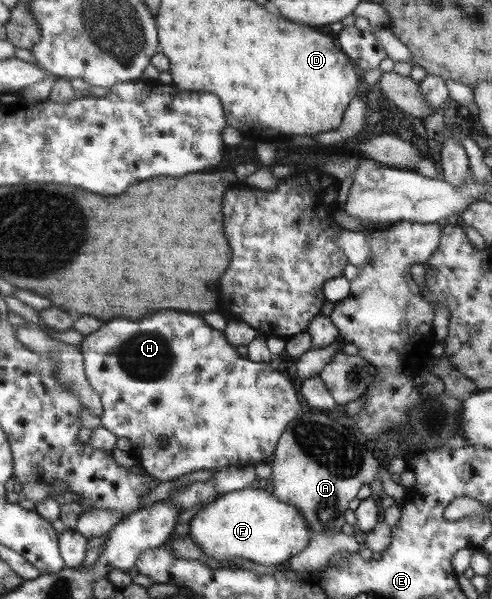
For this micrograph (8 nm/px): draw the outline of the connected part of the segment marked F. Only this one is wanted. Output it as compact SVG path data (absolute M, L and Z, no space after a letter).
M252 488L220 495L204 505L189 525L188 535L202 548L203 559L216 560L217 567L229 566L234 558L260 565L283 564L308 547L312 533L294 504L284 503L268 491Z

